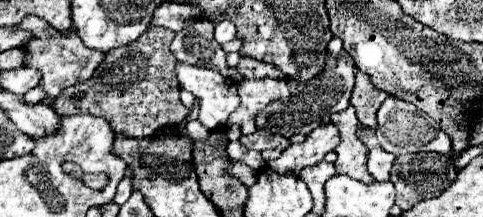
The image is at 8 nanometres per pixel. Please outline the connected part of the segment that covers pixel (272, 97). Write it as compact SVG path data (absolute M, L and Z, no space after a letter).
M242 79L238 83L240 107L228 117L226 125L240 125L242 133L252 133L256 129L258 109L264 109L268 103L286 99L290 95L286 81L276 79Z

